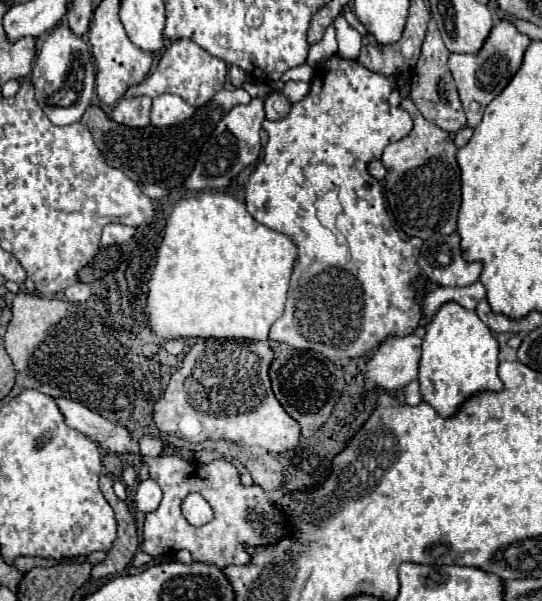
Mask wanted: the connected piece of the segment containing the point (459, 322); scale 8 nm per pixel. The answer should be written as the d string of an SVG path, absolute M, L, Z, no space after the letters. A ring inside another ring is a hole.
M444 303L428 325L422 359L420 359L420 393L442 417L450 417L474 393L502 391L504 383L498 377L498 341L486 323L462 305Z

